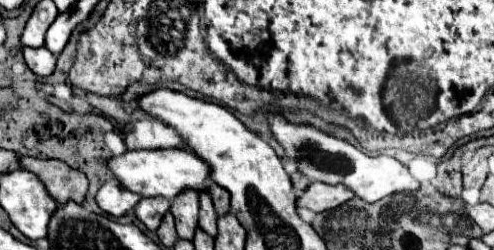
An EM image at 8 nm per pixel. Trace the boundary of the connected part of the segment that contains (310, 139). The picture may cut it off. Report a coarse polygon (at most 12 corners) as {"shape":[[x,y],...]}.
{"shape":[[268,115],[274,139],[310,179],[376,203],[416,191],[388,155]]}

